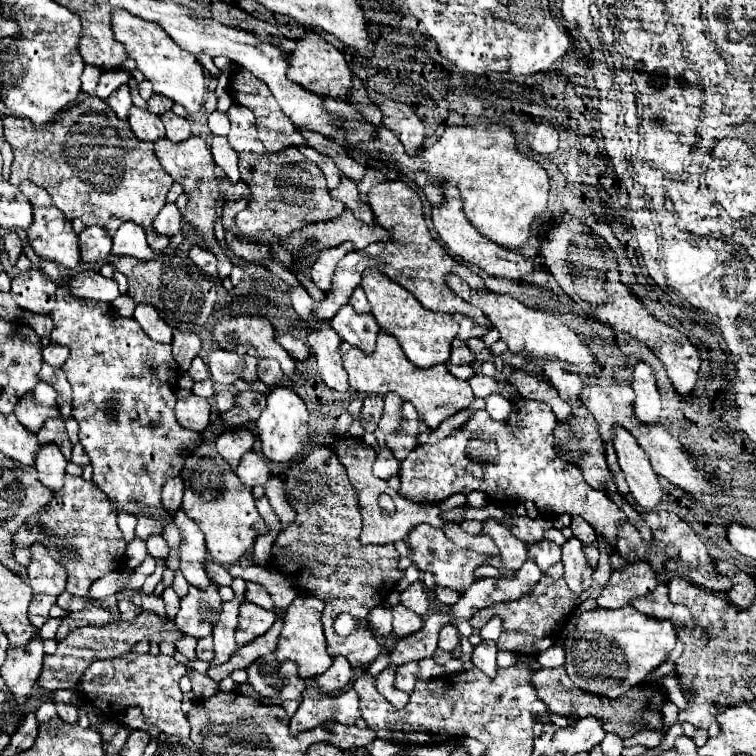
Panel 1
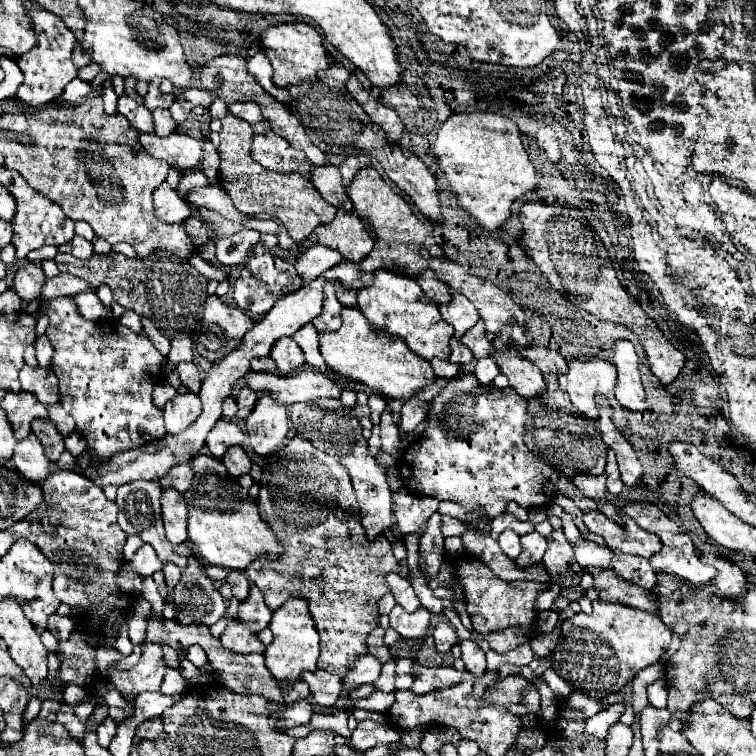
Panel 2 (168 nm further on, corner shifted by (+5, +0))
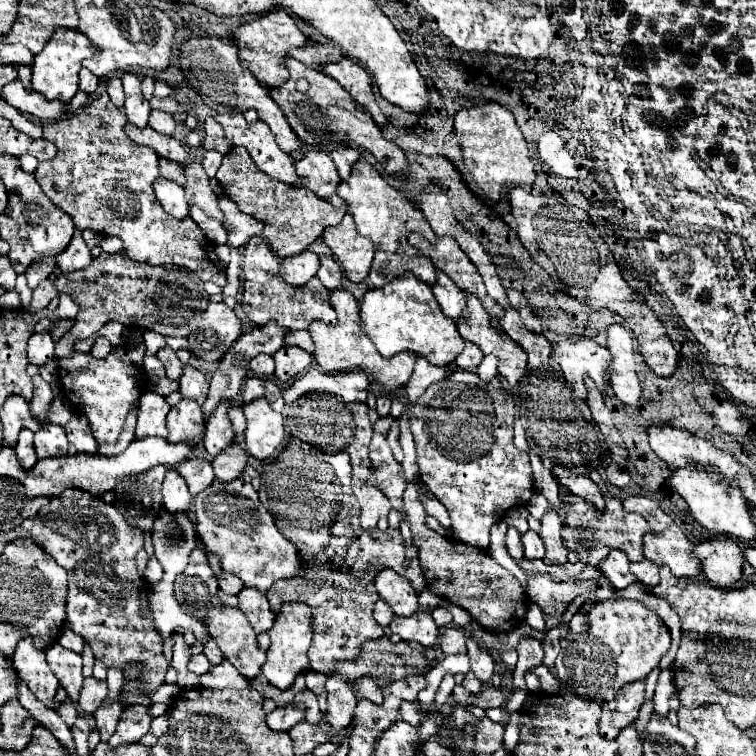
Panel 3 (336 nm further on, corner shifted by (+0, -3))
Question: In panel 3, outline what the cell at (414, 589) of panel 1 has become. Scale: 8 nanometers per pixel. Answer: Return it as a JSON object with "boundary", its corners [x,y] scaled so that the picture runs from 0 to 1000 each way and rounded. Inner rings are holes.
{"boundary":[[[505,753],[497,761],[495,771],[497,771],[500,787],[519,803],[521,813],[540,816],[553,808],[553,787],[545,779],[542,769],[537,769],[519,753]]]}

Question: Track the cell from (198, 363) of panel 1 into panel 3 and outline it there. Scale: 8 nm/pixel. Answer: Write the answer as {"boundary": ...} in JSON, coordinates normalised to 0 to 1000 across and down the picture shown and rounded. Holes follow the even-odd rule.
{"boundary":[[[243,483],[243,496],[238,501],[235,517],[241,520],[241,525],[257,528],[262,536],[270,536],[275,522],[275,504],[262,488],[257,488],[254,483]]]}

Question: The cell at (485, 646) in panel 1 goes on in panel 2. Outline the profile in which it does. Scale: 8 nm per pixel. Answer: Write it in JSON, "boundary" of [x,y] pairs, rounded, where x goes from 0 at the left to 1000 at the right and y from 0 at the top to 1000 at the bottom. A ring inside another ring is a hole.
{"boundary":[[[612,847],[610,862],[612,862],[610,870],[615,876],[615,884],[631,897],[642,894],[642,862],[626,847]]]}

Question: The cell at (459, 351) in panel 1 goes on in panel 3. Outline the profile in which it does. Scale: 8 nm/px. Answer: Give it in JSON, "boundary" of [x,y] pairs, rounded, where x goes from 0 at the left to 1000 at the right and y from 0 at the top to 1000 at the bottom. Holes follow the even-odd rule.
{"boundary":[[[616,451],[616,456],[614,456],[614,464],[603,472],[603,483],[608,485],[608,488],[614,488],[614,491],[630,491],[630,485],[635,483],[635,478],[638,478],[638,464],[627,456],[627,454],[622,454],[622,451]]]}

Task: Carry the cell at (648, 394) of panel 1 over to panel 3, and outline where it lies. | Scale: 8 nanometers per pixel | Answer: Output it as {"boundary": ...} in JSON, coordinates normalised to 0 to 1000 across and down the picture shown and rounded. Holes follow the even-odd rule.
{"boundary":[[[807,430],[802,435],[802,459],[810,467],[807,512],[812,522],[828,536],[841,538],[847,530],[847,507],[839,480],[839,451],[823,430]]]}

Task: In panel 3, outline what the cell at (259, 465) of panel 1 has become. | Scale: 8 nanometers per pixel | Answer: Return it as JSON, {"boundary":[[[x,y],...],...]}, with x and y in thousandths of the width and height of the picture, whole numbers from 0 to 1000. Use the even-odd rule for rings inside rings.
{"boundary":[[[307,586],[299,594],[294,594],[286,604],[280,604],[278,615],[283,618],[283,626],[291,636],[307,636],[325,618],[325,607],[325,597],[315,586]]]}

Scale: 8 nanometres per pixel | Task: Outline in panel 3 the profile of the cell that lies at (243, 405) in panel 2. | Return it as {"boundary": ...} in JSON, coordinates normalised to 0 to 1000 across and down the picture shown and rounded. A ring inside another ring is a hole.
{"boundary":[[[331,499],[331,501],[325,501],[323,515],[320,515],[320,528],[323,528],[323,533],[331,533],[331,530],[336,530],[336,528],[341,528],[341,525],[349,525],[349,507],[347,507],[347,501],[344,501],[344,499]]]}

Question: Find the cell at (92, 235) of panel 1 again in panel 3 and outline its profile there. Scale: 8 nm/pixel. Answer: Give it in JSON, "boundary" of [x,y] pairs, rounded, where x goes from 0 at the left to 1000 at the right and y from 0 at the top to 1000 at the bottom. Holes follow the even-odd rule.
{"boundary":[[[98,303],[98,313],[95,313],[93,324],[79,337],[74,337],[74,345],[77,345],[77,353],[82,361],[114,356],[119,351],[122,337],[119,337],[119,329],[114,327],[114,321],[108,316],[106,303]]]}

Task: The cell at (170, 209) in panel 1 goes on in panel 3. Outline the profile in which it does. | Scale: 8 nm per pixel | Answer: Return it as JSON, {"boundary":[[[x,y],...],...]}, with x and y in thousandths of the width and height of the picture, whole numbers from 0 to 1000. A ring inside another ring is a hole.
{"boundary":[[[212,234],[204,239],[201,247],[206,255],[206,263],[212,266],[212,271],[217,274],[220,282],[225,282],[233,290],[249,287],[249,269],[243,261],[243,250],[233,239]]]}

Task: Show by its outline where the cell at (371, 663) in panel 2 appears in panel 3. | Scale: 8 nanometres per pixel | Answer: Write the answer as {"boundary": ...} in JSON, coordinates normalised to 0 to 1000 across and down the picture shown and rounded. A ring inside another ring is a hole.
{"boundary":[[[437,893],[431,901],[431,919],[431,956],[450,970],[466,954],[466,940],[471,938],[471,914],[466,911],[466,903],[460,903],[460,898],[450,898],[450,893]]]}

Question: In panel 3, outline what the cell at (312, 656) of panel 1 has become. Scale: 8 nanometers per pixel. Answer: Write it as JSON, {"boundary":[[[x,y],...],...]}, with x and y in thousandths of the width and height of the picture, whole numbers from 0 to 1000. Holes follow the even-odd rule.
{"boundary":[[[394,795],[376,798],[370,811],[365,813],[362,829],[354,835],[357,856],[352,861],[352,877],[347,880],[349,896],[368,911],[381,911],[389,898],[407,885],[407,856],[413,848],[413,829],[410,829],[410,803]]]}

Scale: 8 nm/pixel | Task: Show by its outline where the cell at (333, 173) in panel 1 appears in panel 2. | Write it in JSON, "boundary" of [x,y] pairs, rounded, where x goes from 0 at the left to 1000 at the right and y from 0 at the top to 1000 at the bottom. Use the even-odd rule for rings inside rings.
{"boundary":[[[353,175],[348,180],[335,183],[332,193],[335,209],[361,228],[385,228],[393,225],[401,233],[411,233],[411,214],[406,206],[380,190],[372,180],[364,180],[364,175]]]}

